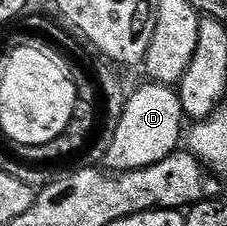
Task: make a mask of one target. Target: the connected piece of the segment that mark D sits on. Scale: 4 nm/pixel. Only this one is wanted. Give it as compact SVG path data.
M144 84L137 91L130 93L125 99L123 116L115 128L115 136L111 140L111 148L105 153L104 169L109 172L124 172L126 170L138 170L147 168L151 164L159 164L167 156L171 156L183 142L183 126L186 121L185 114L181 111L181 95L174 87L158 86L156 84Z

